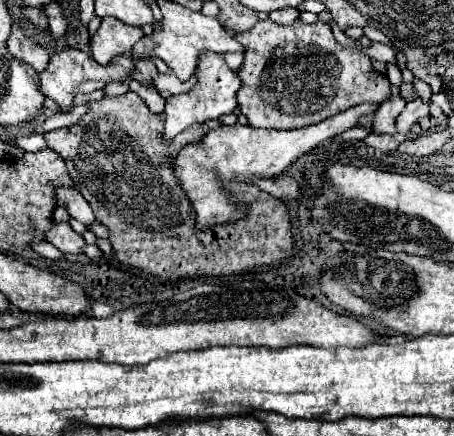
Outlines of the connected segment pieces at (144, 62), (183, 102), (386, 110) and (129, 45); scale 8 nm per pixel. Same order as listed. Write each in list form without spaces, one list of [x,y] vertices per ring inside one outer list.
[[[133,59],[133,63],[135,63],[135,71],[131,73],[131,77],[133,79],[137,79],[139,83],[149,83],[151,85],[151,79],[157,75],[157,69],[155,69],[155,65],[153,65],[153,61],[151,59]]]
[[[201,51],[199,61],[197,61],[197,69],[195,69],[195,77],[197,77],[197,83],[195,83],[195,87],[191,91],[171,95],[167,99],[167,105],[165,105],[165,113],[167,113],[165,139],[171,139],[171,137],[179,135],[181,131],[191,127],[193,123],[205,123],[209,119],[217,119],[223,113],[233,113],[233,109],[237,107],[235,93],[241,87],[241,79],[239,79],[239,75],[235,71],[229,69],[223,55],[213,53],[213,51],[211,53]]]
[[[391,95],[387,101],[380,105],[375,113],[372,132],[394,135],[397,132],[396,119],[405,108],[406,103],[400,95]]]
[[[103,17],[101,27],[89,37],[91,55],[97,63],[107,65],[113,59],[113,55],[129,53],[141,37],[143,37],[141,27],[127,25],[115,17]]]

